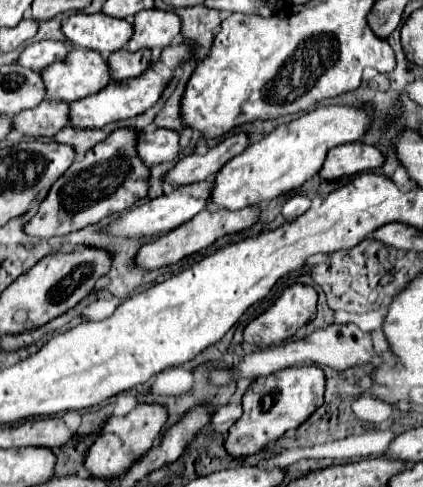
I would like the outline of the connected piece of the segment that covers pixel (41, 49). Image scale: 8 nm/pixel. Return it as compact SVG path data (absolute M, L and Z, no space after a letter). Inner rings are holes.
M43 40L37 44L29 44L17 62L19 62L19 66L29 68L29 70L43 70L51 62L63 60L65 56L67 56L67 42Z

